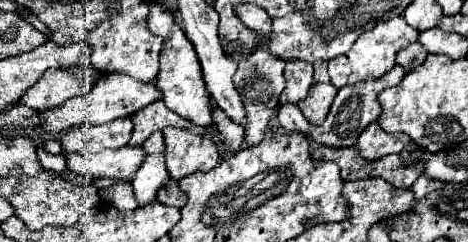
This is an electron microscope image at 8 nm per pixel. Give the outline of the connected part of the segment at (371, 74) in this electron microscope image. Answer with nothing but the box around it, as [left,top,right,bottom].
[327,16,419,88]

